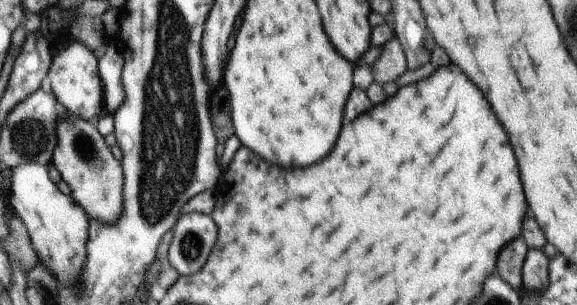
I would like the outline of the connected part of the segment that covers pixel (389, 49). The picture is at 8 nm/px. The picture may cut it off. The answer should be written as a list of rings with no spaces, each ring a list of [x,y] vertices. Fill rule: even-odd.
[[[395,30],[390,40],[387,40],[380,48],[381,53],[371,69],[373,80],[383,85],[386,82],[395,81],[398,76],[405,72],[407,58],[399,38],[395,35]]]

